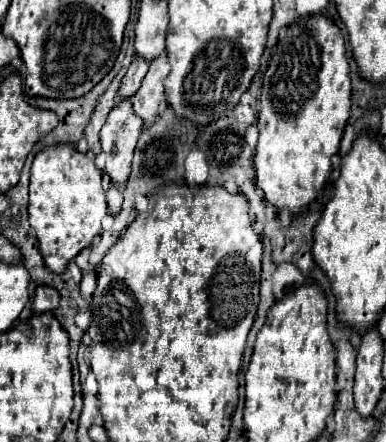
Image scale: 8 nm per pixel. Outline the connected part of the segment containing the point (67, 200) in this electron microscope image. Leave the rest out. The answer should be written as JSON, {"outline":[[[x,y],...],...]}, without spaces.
{"outline":[[[72,143],[50,145],[38,151],[30,169],[28,213],[46,267],[54,273],[62,273],[68,261],[102,231],[100,221],[108,213],[102,171],[94,165],[94,155],[78,151]]]}

